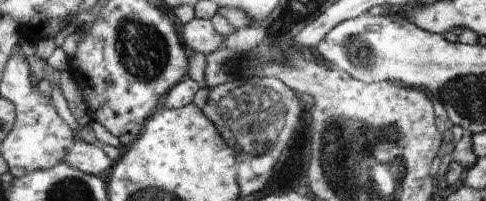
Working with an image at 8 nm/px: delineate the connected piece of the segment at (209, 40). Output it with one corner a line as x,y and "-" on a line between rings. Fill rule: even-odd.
195,17
191,22
179,25
179,36
183,46
191,51
211,54
224,47
224,36
215,32
210,19

